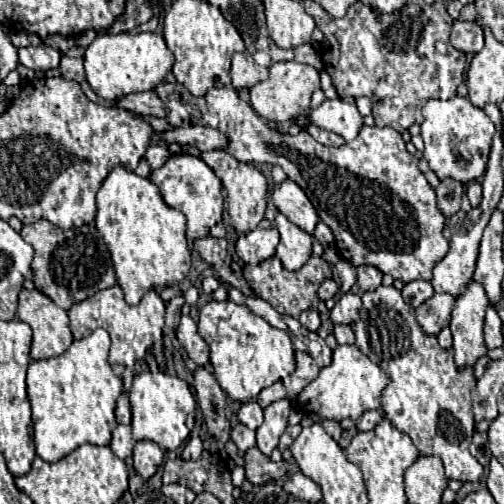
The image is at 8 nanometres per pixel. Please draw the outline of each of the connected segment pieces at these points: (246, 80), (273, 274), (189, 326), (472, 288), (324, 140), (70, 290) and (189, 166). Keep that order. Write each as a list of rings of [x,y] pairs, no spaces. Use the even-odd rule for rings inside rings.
[[[245,50],[245,52],[233,56],[231,80],[233,80],[233,86],[235,86],[237,90],[241,90],[241,88],[251,88],[251,86],[255,86],[257,82],[267,80],[267,76],[269,76],[269,68],[255,64],[253,52]]]
[[[273,256],[269,260],[263,260],[263,264],[245,266],[243,278],[249,284],[249,288],[253,290],[253,294],[267,300],[279,314],[289,314],[293,318],[299,318],[299,314],[303,310],[317,310],[317,306],[319,306],[317,288],[321,286],[323,280],[331,278],[331,266],[323,258],[311,256],[309,262],[301,270],[289,272],[283,268],[281,260],[277,256]]]
[[[181,316],[179,328],[177,328],[177,340],[195,364],[199,366],[209,364],[209,348],[205,340],[197,334],[197,324],[191,320],[191,316]]]
[[[471,282],[467,290],[455,300],[451,332],[457,368],[473,366],[481,356],[487,356],[487,346],[483,338],[483,318],[489,300],[481,284]]]
[[[311,124],[311,126],[307,128],[307,132],[309,132],[317,142],[321,142],[321,144],[325,144],[325,146],[343,146],[343,144],[345,144],[345,140],[343,140],[339,134],[329,132],[329,130],[323,130],[323,128],[315,126],[315,124]]]
[[[39,220],[21,228],[23,240],[35,248],[35,258],[31,262],[35,288],[49,296],[63,310],[69,310],[73,304],[93,296],[99,290],[115,286],[113,262],[103,238],[93,226],[83,228],[91,228],[91,232],[81,228],[61,230],[47,220]]]
[[[175,154],[161,168],[151,170],[149,180],[159,188],[165,204],[185,214],[187,218],[187,238],[203,238],[209,236],[209,228],[221,222],[223,218],[223,194],[221,180],[213,174],[213,170],[199,158],[191,154]]]

